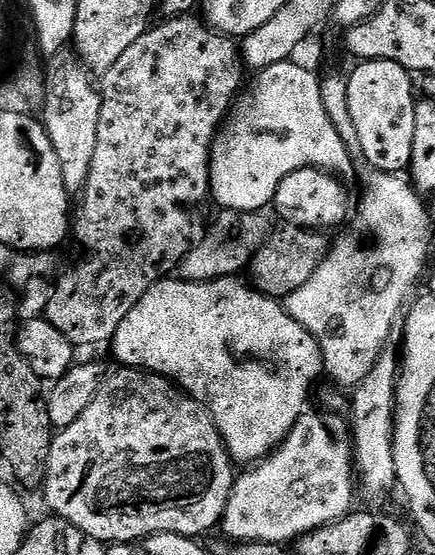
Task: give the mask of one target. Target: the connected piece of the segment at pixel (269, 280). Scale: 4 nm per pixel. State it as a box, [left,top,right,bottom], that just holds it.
[249,224,329,300]

